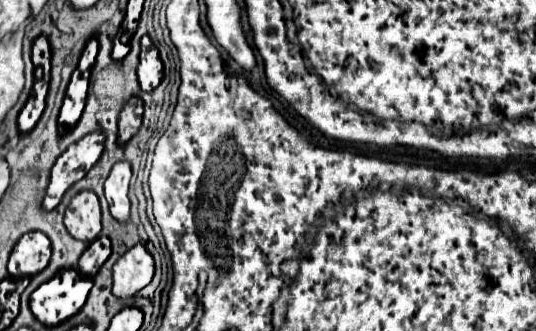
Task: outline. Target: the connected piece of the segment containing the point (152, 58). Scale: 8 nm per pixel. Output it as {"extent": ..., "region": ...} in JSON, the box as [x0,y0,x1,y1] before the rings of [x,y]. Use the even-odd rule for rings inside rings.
{"extent":[137,35,164,92],"region":[[[148,35],[141,38],[140,45],[141,51],[137,67],[138,81],[143,91],[151,92],[163,79],[164,65],[159,57],[158,50]]]}

